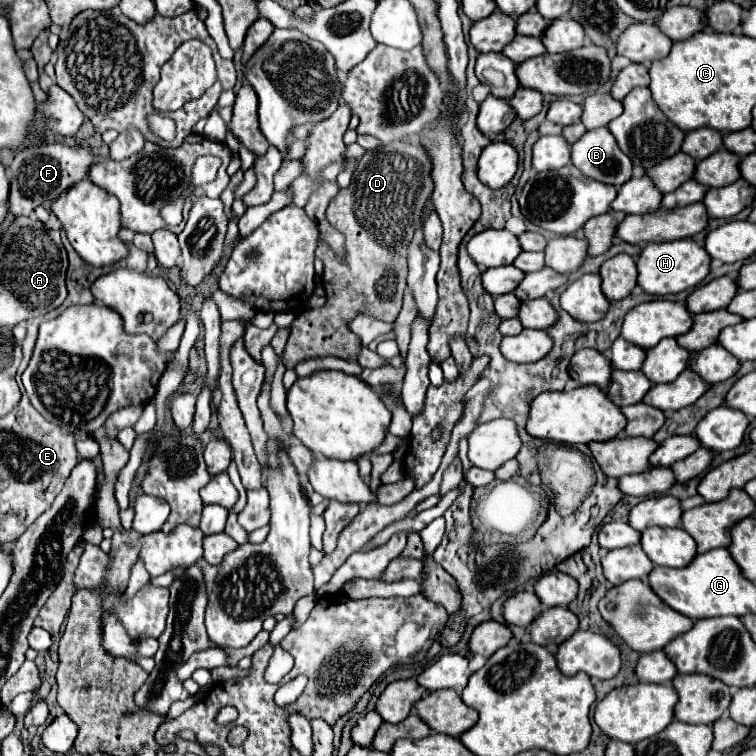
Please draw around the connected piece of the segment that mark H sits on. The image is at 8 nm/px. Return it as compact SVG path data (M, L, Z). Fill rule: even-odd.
M690 238L674 242L650 242L642 248L636 266L638 266L638 284L642 286L642 290L652 296L664 296L698 286L710 270L710 256L702 246L698 246Z

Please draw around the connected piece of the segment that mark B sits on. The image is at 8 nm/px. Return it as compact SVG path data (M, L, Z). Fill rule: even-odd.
M608 128L588 130L580 140L570 144L572 164L588 178L620 186L632 176L630 158L618 148Z

